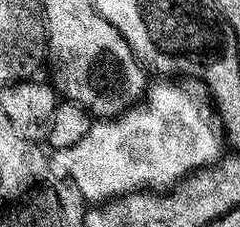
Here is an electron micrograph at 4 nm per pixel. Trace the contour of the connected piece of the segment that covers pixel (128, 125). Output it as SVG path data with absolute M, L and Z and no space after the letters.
M158 81L145 92L137 105L113 119L91 122L88 133L76 145L55 150L52 163L78 190L83 200L97 205L105 200L143 189L169 189L187 175L223 158L224 135L216 122L213 110L202 108L202 103L178 81Z

